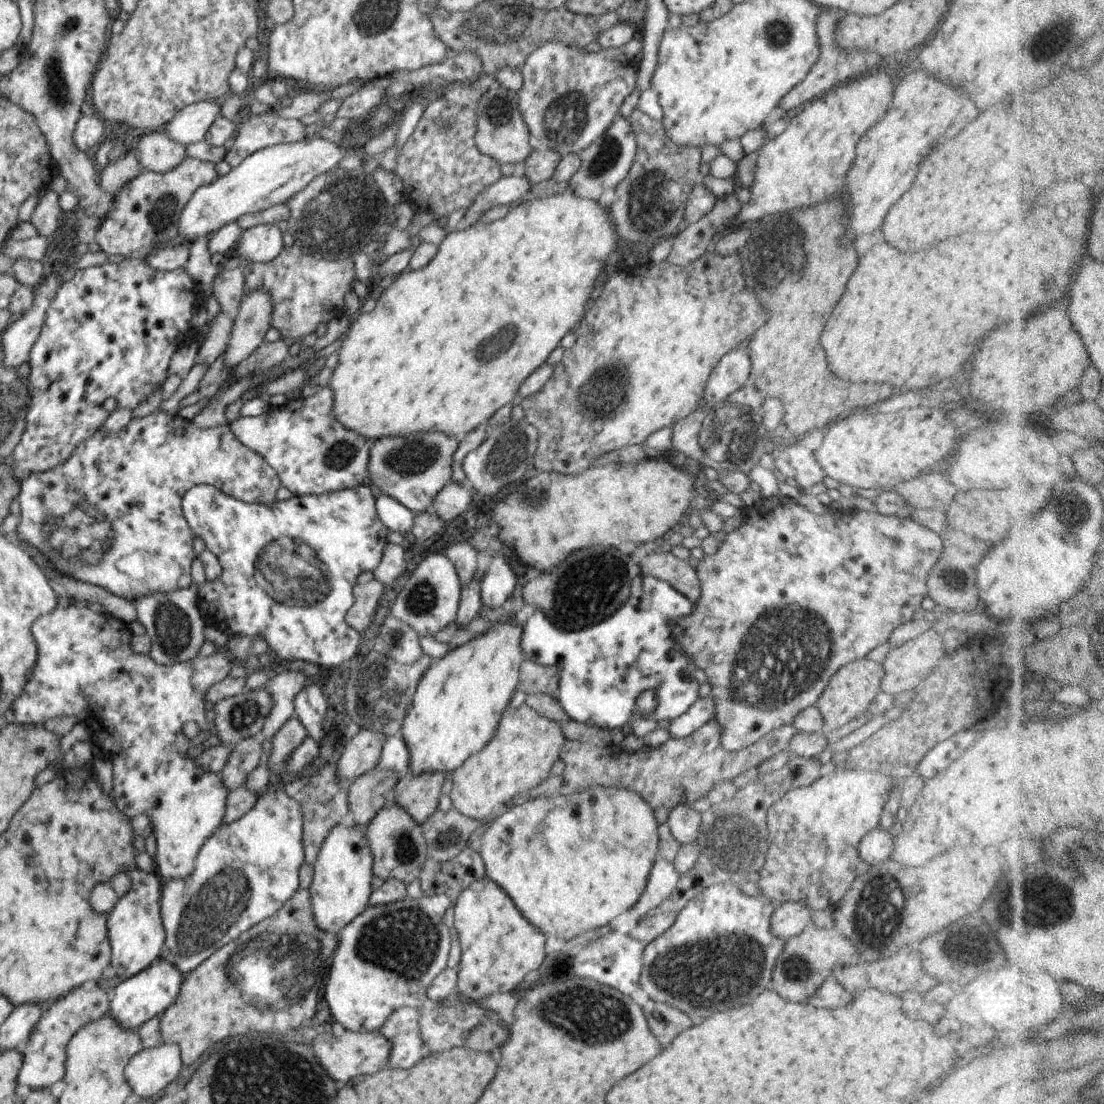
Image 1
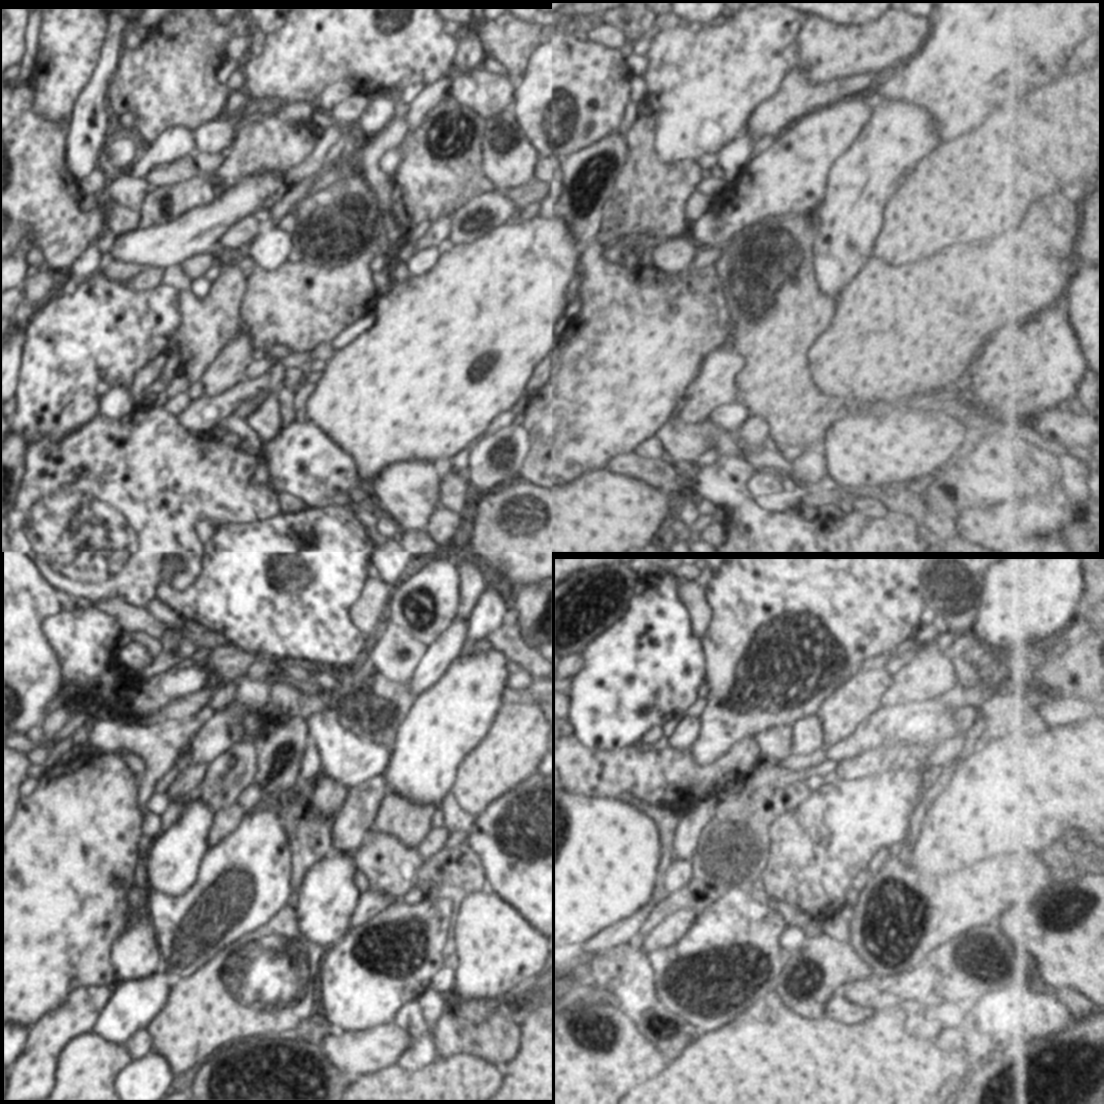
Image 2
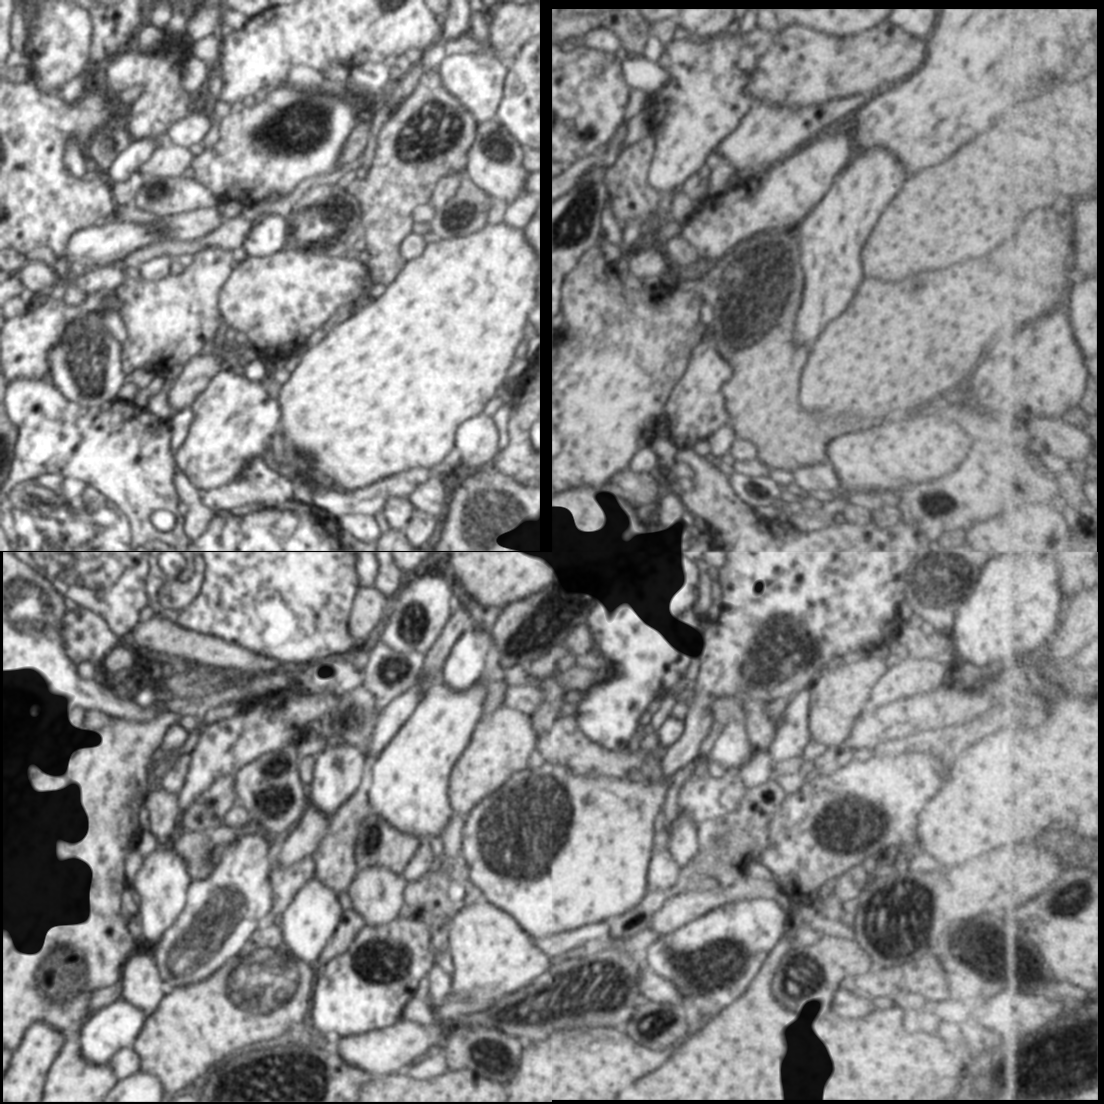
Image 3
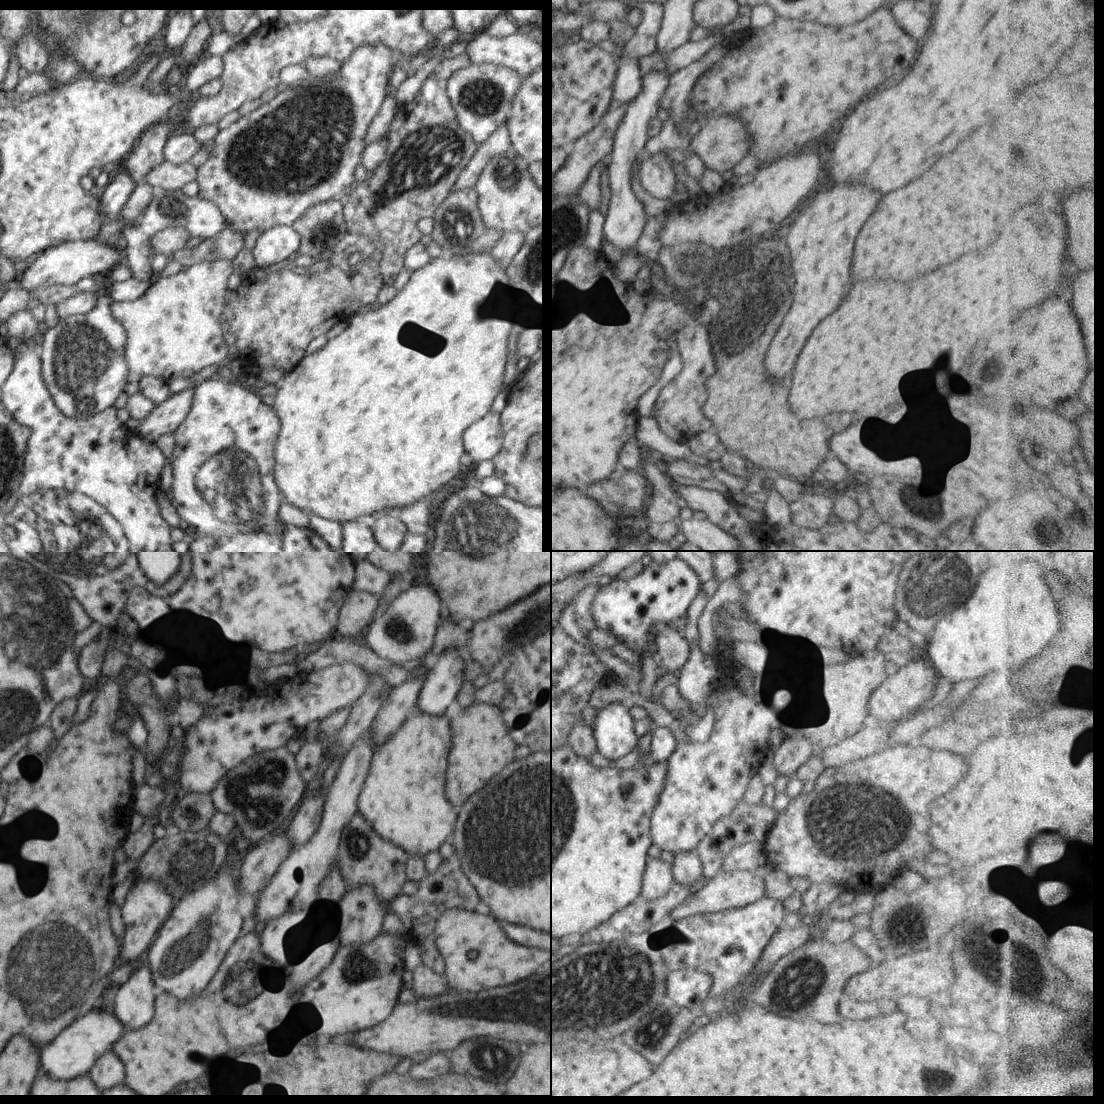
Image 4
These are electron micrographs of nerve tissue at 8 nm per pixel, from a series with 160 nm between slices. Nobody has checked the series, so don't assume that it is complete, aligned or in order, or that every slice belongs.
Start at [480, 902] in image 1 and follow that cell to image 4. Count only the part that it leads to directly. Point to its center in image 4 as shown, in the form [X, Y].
[479, 957]

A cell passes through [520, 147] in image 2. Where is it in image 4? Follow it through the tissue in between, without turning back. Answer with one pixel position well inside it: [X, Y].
[508, 200]

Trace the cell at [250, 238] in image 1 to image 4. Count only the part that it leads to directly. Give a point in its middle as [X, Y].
[280, 244]

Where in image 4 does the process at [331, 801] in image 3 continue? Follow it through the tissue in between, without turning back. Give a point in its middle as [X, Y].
[309, 816]

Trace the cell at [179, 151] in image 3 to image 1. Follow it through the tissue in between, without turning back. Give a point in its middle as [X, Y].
[156, 153]

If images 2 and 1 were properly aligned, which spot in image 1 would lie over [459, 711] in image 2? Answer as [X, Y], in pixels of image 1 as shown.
[456, 716]

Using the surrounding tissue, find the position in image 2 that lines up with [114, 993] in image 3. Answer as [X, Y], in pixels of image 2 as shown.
[114, 991]

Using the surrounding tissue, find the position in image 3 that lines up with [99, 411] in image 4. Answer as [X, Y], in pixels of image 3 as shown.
[97, 400]

